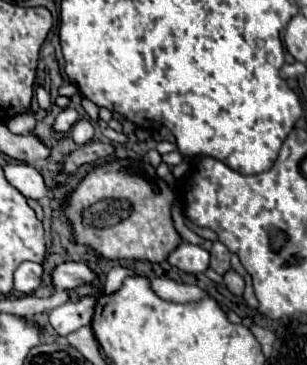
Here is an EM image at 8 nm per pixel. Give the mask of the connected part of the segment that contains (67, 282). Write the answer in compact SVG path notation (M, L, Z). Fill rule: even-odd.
M62 262L62 264L58 264L52 270L52 284L54 284L54 288L74 290L76 286L86 284L86 282L96 284L100 288L100 294L104 292L102 284L98 282L98 276L82 262Z

